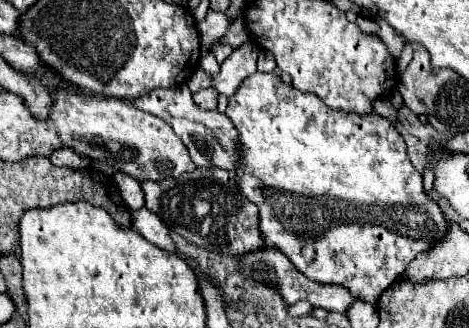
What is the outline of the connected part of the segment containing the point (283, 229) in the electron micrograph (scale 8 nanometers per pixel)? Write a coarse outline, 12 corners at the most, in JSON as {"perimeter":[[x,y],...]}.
{"perimeter":[[274,73],[226,115],[260,233],[376,303],[444,239],[402,135]]}

